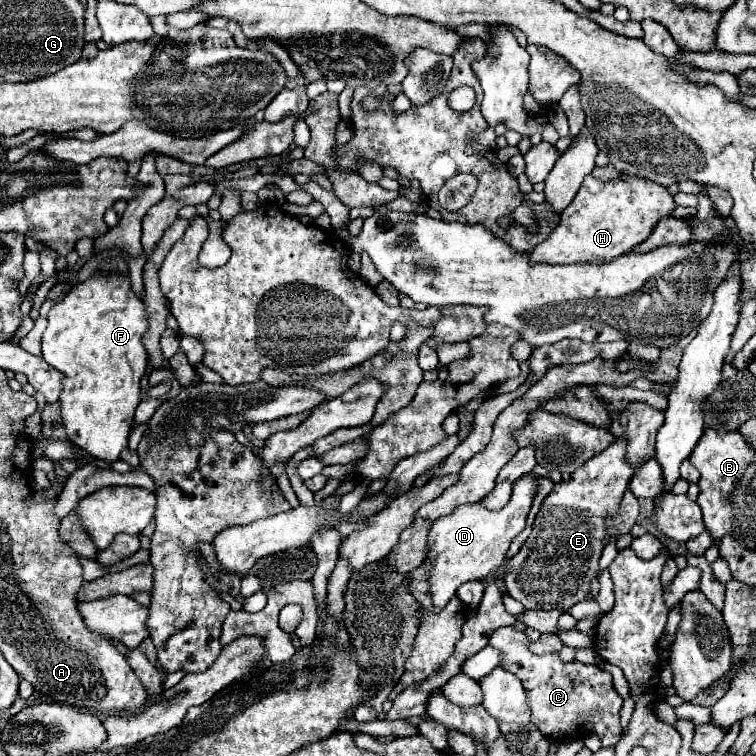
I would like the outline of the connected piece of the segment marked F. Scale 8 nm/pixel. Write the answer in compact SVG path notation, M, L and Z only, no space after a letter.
M94 273L90 275L86 281L74 285L64 297L62 301L54 303L54 307L50 309L50 315L48 315L48 327L44 331L44 337L42 337L42 357L48 365L52 365L54 369L62 371L66 375L64 379L64 389L62 389L62 395L60 395L60 405L62 405L62 419L64 419L64 429L66 429L66 435L68 439L82 447L84 451L88 451L90 455L102 459L102 461L118 461L120 459L120 453L128 447L128 433L130 433L130 427L132 427L132 417L134 417L134 409L138 407L140 403L140 379L144 377L146 373L146 363L148 363L148 355L146 355L146 349L144 349L144 343L142 343L142 337L144 333L148 331L148 315L146 315L146 307L142 303L142 299L136 297L136 293L132 291L130 287L130 279L128 275L124 273Z

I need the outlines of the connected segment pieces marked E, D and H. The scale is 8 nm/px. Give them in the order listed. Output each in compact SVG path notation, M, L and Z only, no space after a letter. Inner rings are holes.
M622 437L614 441L610 447L606 447L600 455L594 455L590 461L586 461L584 467L572 473L570 481L556 483L554 491L544 499L536 519L534 529L518 555L508 559L506 565L506 591L510 597L518 599L526 609L558 609L558 611L570 611L580 601L590 601L590 585L592 579L598 575L598 559L602 555L604 539L606 539L606 517L610 513L618 511L618 501L622 501L622 493L628 487L628 481L634 475L634 465L626 461L626 441Z
M534 471L520 477L514 483L510 501L498 511L484 509L484 505L476 501L474 505L460 505L458 509L454 509L454 513L438 517L438 521L434 521L428 535L428 559L432 561L430 585L436 611L440 611L450 597L454 597L456 589L462 583L486 579L504 563L512 539L526 527L526 517L538 491L536 477L538 475Z
M588 175L574 201L560 215L560 221L548 239L530 251L530 263L568 265L614 261L622 253L628 253L634 245L642 243L650 235L656 221L670 215L674 207L674 199L666 187L642 177L630 175L626 181L618 177L610 183L602 183Z

